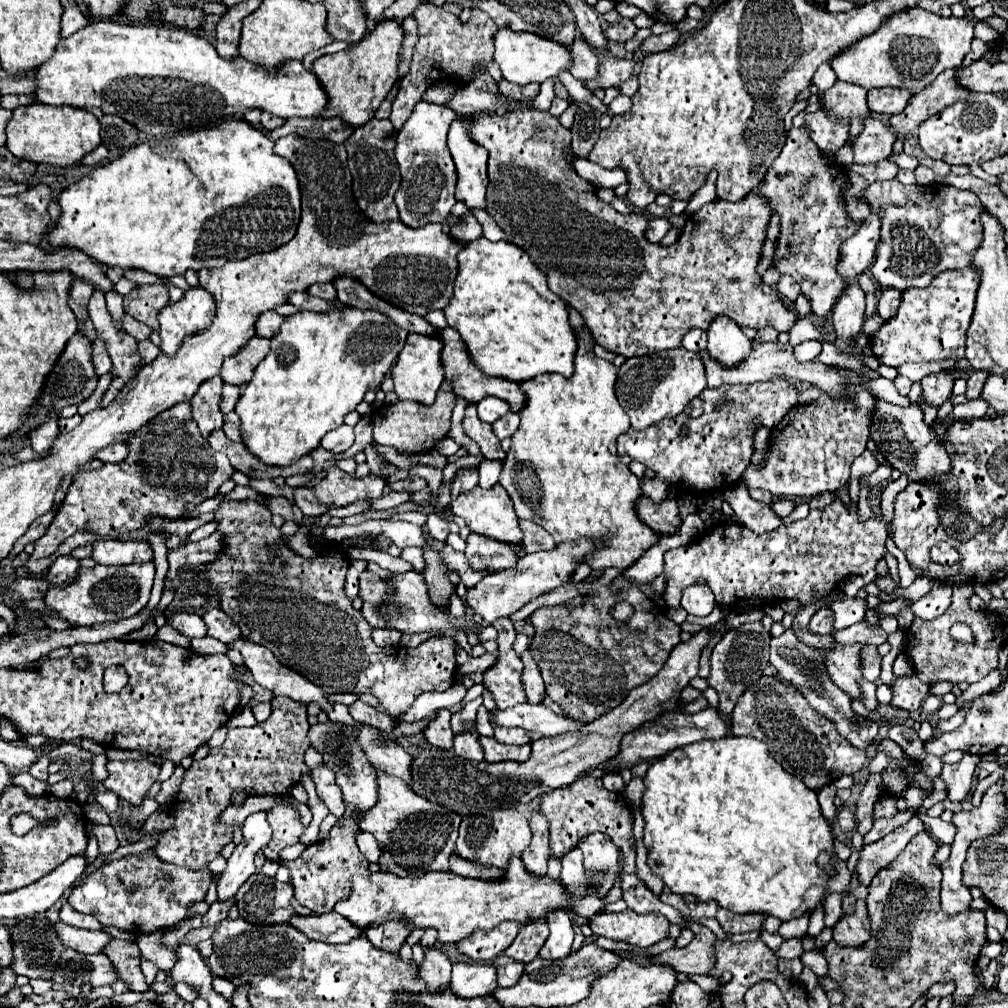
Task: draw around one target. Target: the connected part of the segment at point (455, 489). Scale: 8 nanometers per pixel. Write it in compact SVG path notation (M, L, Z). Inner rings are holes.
M458 468L458 476L452 482L452 496L456 498L464 490L472 490L478 484L478 470L476 468Z

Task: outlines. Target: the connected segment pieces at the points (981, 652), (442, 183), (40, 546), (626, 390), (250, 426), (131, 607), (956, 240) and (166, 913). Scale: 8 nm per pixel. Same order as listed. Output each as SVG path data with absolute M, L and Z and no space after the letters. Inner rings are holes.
M962 584L954 588L954 596L952 596L952 604L950 608L934 620L920 620L914 618L912 626L908 628L908 642L906 642L906 654L910 656L912 664L914 664L914 672L916 676L932 686L940 680L948 680L948 682L978 682L982 680L986 674L990 674L992 670L996 670L998 666L998 652L1004 646L1004 620L996 614L990 614L988 610L970 610L968 606L968 598L974 593L974 587L970 584ZM956 622L964 622L972 628L976 642L974 644L958 644L950 638L948 630L952 624Z
M420 100L402 130L396 136L396 160L402 172L402 184L396 192L396 206L400 218L410 228L420 228L430 222L444 224L452 206L456 204L456 166L446 146L450 122L456 118L448 106Z
M180 402L152 418L130 442L130 454L122 464L104 464L100 470L78 472L68 494L48 526L46 534L34 542L30 560L40 560L74 532L90 530L104 538L116 538L138 530L152 514L180 518L196 504L212 498L218 488L232 476L230 460L212 450L192 418L190 402Z
M686 348L662 350L648 356L628 358L618 368L616 396L620 406L630 416L632 428L648 428L666 416L678 416L694 396L706 388L706 372L700 360L700 354L694 354Z
M332 308L332 312L320 314L302 310L286 316L280 332L270 338L272 344L268 356L256 366L252 380L236 404L236 414L242 422L242 440L248 450L270 466L294 464L300 456L310 454L318 448L322 436L328 430L338 428L344 422L344 416L364 400L366 390L380 388L384 374L398 358L406 336L408 332L404 332L404 328L372 310Z
M154 562L128 564L128 566L96 564L94 568L80 568L80 574L76 574L72 582L66 582L62 586L50 584L44 602L72 626L92 626L96 622L122 620L134 616L148 604L152 580L154 580Z
M874 182L864 190L872 212L882 220L882 238L872 264L872 274L886 288L924 288L942 270L966 268L982 240L980 212L984 210L978 196L948 184L904 186L902 182Z
M154 848L142 854L128 854L122 860L100 866L86 874L68 896L68 904L94 916L104 926L116 926L134 934L150 934L180 924L190 916L190 906L202 902L212 882L210 868L188 870L184 866L162 862Z

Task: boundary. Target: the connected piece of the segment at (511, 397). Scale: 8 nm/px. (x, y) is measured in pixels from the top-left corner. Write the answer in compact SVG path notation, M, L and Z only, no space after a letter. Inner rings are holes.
M446 326L440 330L440 336L442 340L442 366L444 366L444 376L446 376L446 382L452 386L454 394L456 396L462 396L466 402L480 402L484 396L498 396L498 398L504 398L508 404L510 404L510 410L512 412L520 412L520 408L524 406L524 394L522 390L518 388L518 382L512 382L512 380L504 380L504 378L492 378L492 376L486 376L482 374L470 360L466 348L464 348L464 342L460 338L460 334Z

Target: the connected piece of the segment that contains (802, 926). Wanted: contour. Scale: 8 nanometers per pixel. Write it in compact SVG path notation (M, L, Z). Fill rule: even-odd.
M806 912L806 914L798 916L798 918L792 918L792 920L784 922L778 932L780 932L786 940L788 940L788 938L802 938L802 936L806 934L806 930L808 930L808 922L810 922L810 914Z

